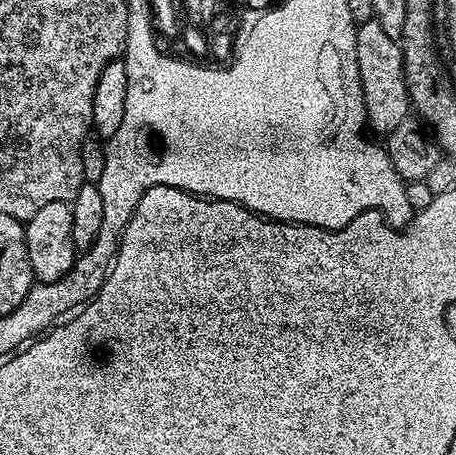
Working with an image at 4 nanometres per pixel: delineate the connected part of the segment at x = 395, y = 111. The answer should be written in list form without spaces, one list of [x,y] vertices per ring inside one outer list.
[[[363,21],[358,25],[356,35],[356,63],[360,67],[367,126],[378,135],[396,131],[396,127],[400,127],[400,123],[404,123],[404,119],[412,113],[401,44],[385,34],[384,27],[378,21]]]

